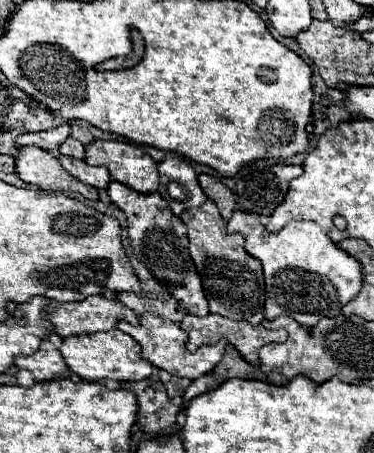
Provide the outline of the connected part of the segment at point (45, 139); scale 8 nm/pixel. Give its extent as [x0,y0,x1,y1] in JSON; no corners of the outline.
[17,123,71,149]

